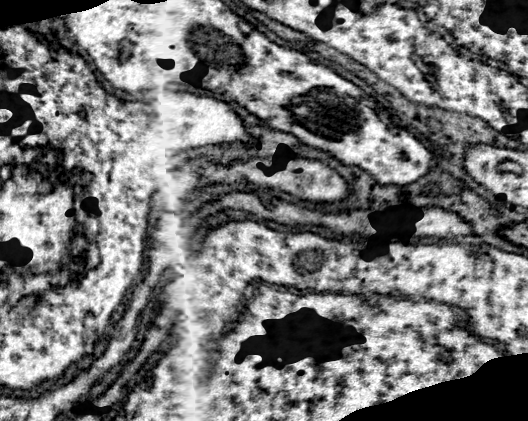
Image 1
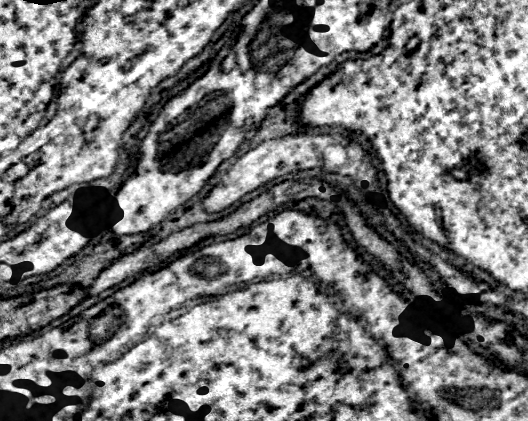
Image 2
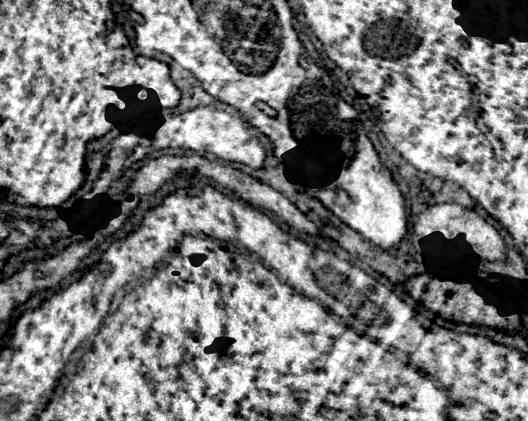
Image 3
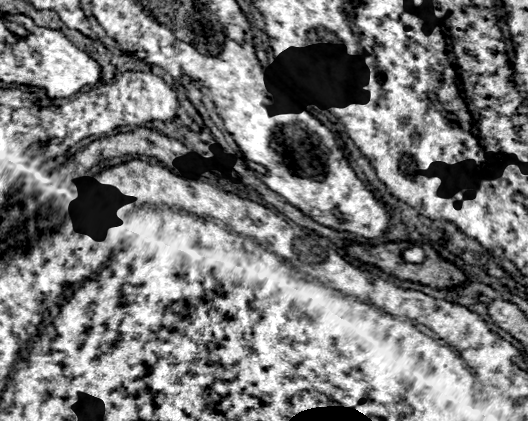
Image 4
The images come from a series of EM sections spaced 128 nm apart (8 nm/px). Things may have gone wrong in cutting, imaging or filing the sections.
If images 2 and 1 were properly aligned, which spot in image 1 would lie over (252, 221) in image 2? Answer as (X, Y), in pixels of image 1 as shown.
(270, 214)

